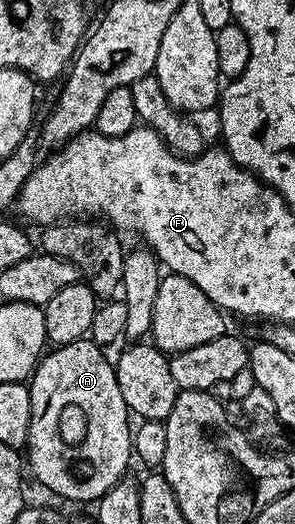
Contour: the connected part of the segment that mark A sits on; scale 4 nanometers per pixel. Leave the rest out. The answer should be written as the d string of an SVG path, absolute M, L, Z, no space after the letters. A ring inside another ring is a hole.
M86 337L64 346L55 346L52 351L52 354L51 351L44 353L39 359L35 373L29 379L33 412L25 458L29 463L30 473L31 470L35 473L36 480L45 489L52 490L71 502L95 504L101 496L105 496L105 492L109 492L109 488L113 488L113 484L117 484L128 473L127 465L133 462L133 422L121 396L121 388L117 388L112 359L103 355L103 346Z

